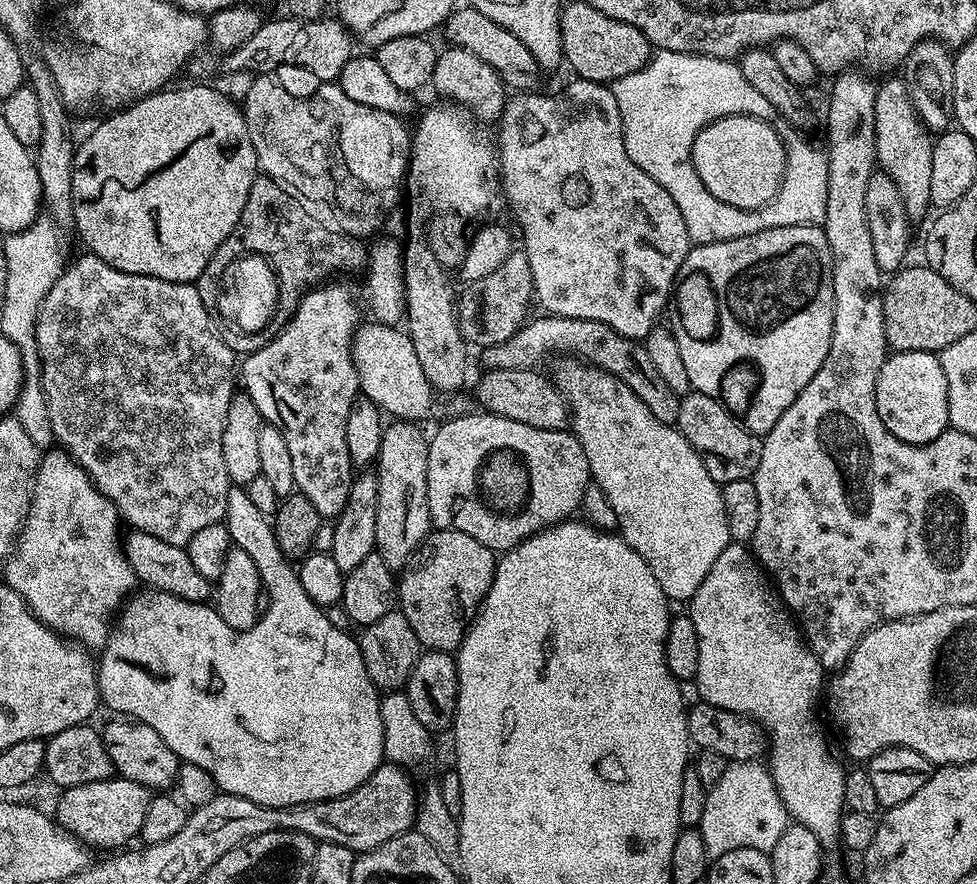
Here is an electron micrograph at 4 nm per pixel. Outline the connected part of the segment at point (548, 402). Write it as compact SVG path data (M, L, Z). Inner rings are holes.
M498 368L485 371L476 386L479 407L496 416L508 417L538 429L563 431L570 422L570 413L565 397L555 383L537 369Z

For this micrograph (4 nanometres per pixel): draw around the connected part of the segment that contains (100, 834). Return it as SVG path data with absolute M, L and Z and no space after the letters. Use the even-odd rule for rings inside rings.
M123 778L86 782L82 786L65 788L59 795L60 801L56 804L56 812L54 811L56 823L92 850L120 850L131 845L140 835L142 818L153 797L153 793L138 782Z

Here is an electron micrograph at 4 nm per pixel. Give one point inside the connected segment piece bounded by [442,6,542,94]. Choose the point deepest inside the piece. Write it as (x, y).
(468, 28)

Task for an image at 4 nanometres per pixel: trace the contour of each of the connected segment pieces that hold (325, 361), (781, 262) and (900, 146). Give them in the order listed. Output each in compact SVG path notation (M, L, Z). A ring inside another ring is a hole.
M325 282L305 292L300 300L300 304L296 308L295 314L292 315L291 320L288 321L284 329L266 346L262 346L257 352L247 353L242 360L243 391L254 402L254 406L258 406L261 421L273 424L274 427L280 429L282 438L286 438L286 447L290 449L290 459L294 466L296 491L301 492L306 498L310 498L310 502L314 505L314 510L318 510L318 514L322 518L339 517L348 507L348 495L352 489L352 481L354 479L354 465L350 454L346 450L346 418L350 418L350 410L352 409L352 405L356 403L358 393L360 392L360 379L356 373L356 367L352 364L352 350L350 345L354 335L354 329L361 323L362 317L360 317L359 310L356 309L355 302L352 301L351 290L344 284L332 283L336 282Z
M799 224L798 226L778 226L774 230L764 230L758 234L750 234L733 240L710 244L697 244L689 247L686 262L682 262L678 283L674 289L674 308L680 315L680 329L675 329L674 335L678 342L678 350L682 353L682 366L686 366L686 375L690 377L695 391L714 396L720 403L739 418L744 427L750 429L755 436L764 437L786 414L790 402L802 394L806 382L818 374L818 366L826 362L826 354L830 350L830 338L834 330L834 278L832 277L832 255L830 242L826 238L823 227L814 224Z
M903 79L888 80L877 87L874 98L874 138L876 139L876 163L882 171L894 178L898 194L902 194L904 209L909 217L916 218L929 211L930 158L934 136L925 128L912 105L907 83Z

